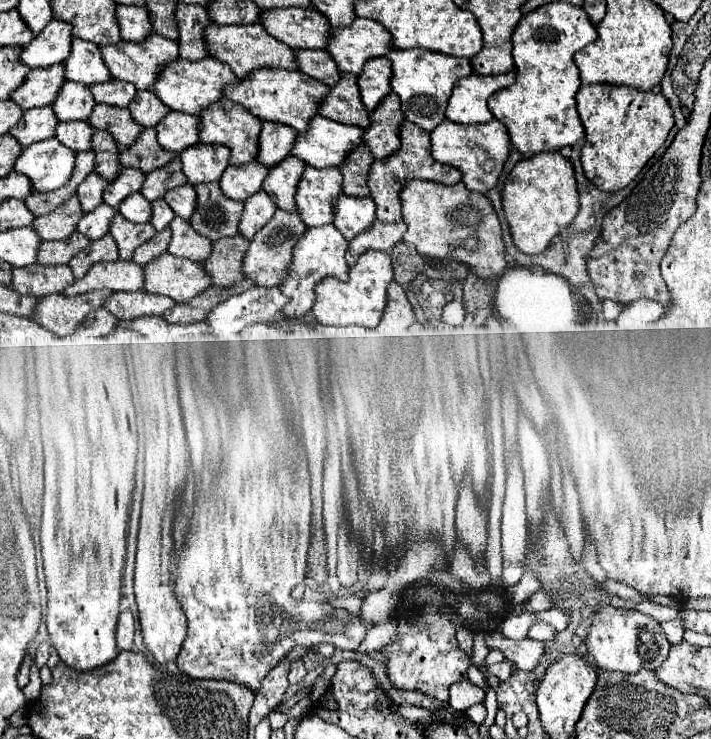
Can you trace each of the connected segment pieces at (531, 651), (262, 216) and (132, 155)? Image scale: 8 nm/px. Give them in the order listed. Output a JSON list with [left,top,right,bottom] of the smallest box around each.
[[485,631,545,671],[239,191,277,239],[119,129,177,173]]

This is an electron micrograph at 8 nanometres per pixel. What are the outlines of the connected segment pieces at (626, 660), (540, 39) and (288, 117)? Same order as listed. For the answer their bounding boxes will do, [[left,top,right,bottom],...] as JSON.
[[585,605,669,673],[487,1,597,155],[223,69,329,133]]

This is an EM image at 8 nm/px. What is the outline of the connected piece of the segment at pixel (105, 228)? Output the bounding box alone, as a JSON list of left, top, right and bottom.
[77,205,117,239]

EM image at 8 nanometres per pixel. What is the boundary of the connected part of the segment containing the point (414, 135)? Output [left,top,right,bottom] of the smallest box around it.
[369,121,461,223]

